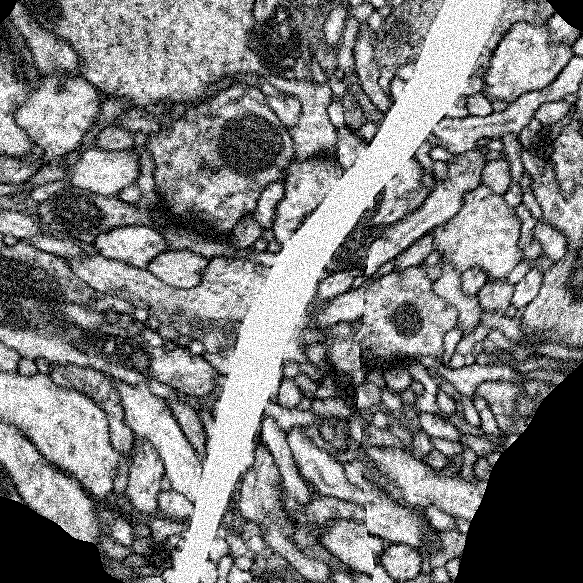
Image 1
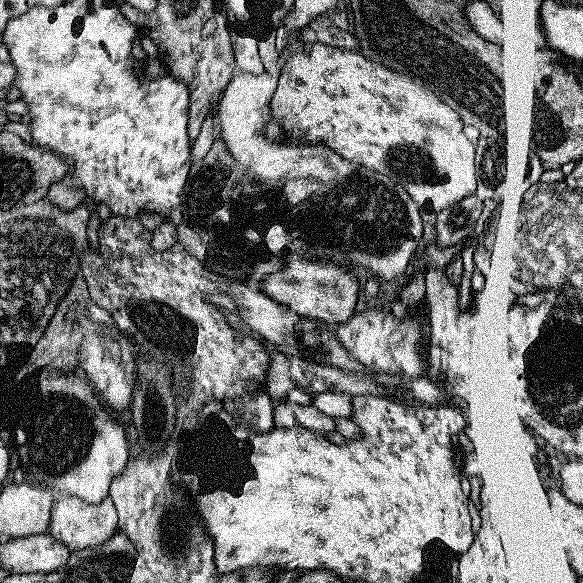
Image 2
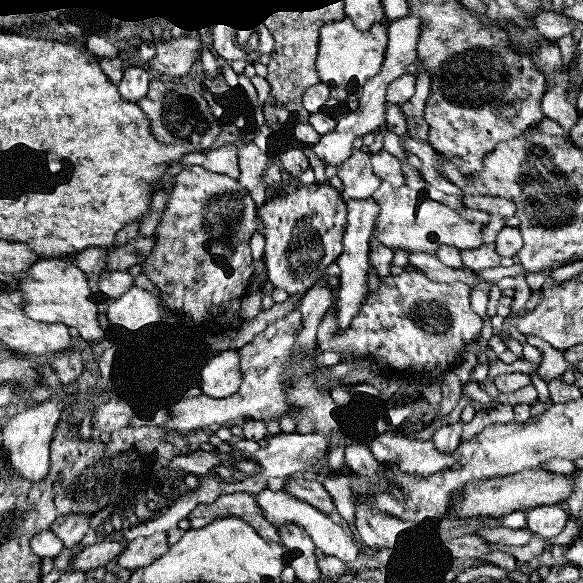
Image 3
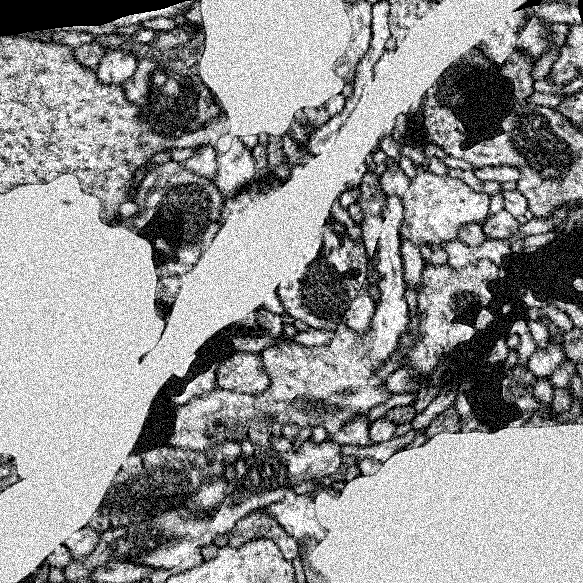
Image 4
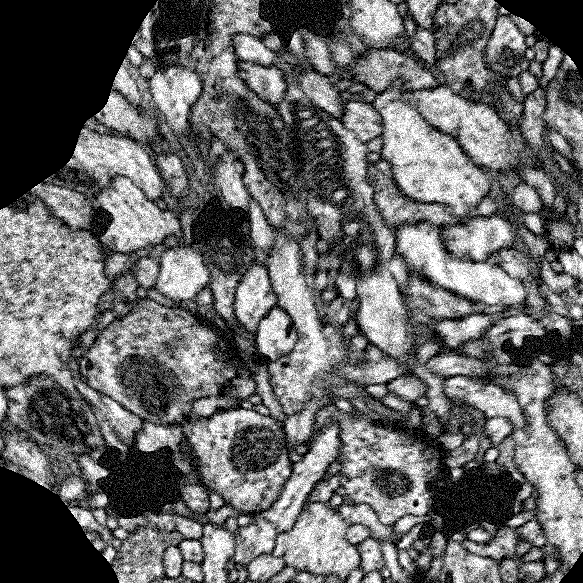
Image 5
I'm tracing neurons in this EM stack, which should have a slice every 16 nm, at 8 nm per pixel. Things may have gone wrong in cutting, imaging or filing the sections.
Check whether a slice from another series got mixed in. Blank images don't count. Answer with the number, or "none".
2

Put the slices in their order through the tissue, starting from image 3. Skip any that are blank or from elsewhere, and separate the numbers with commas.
3, 5, 1, 4

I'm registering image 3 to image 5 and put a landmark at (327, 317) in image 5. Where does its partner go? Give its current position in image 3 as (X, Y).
(247, 421)

